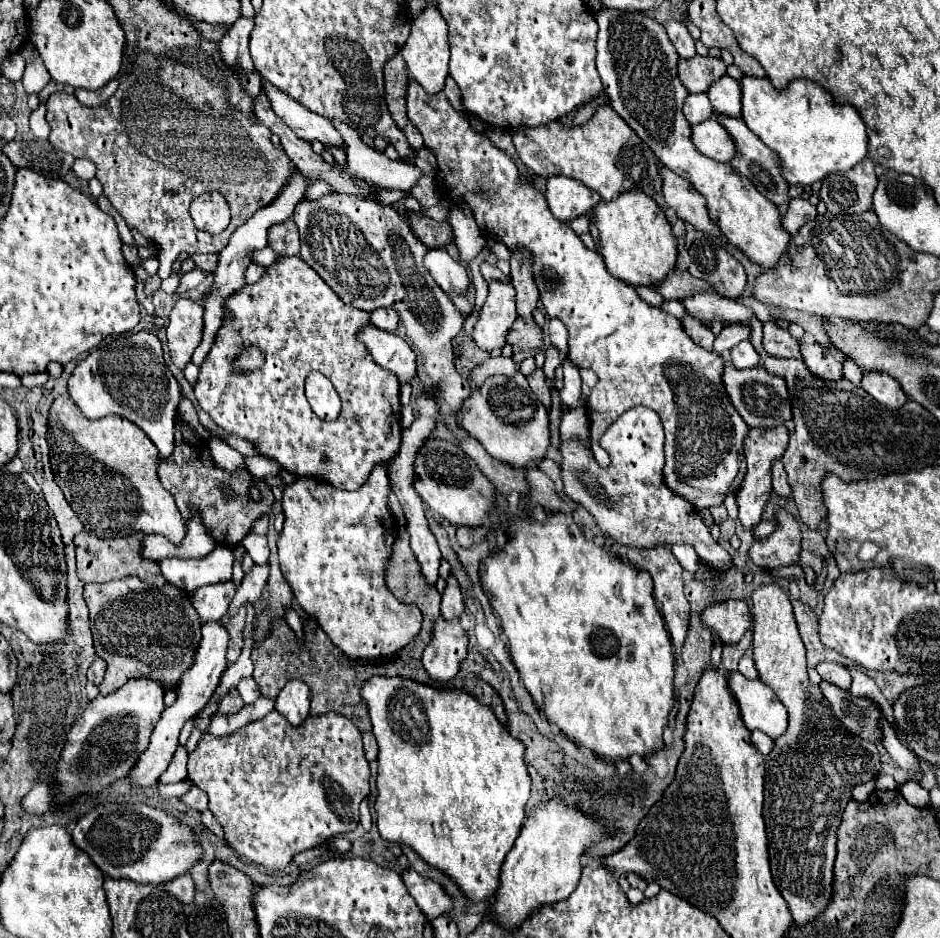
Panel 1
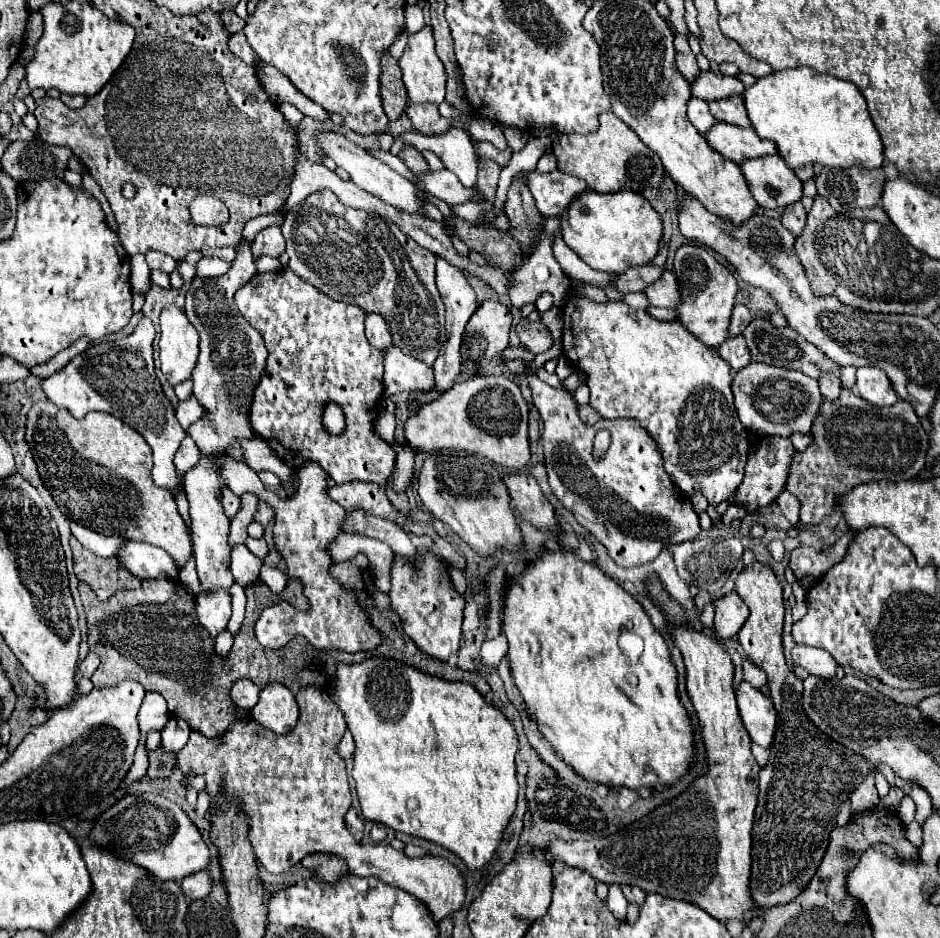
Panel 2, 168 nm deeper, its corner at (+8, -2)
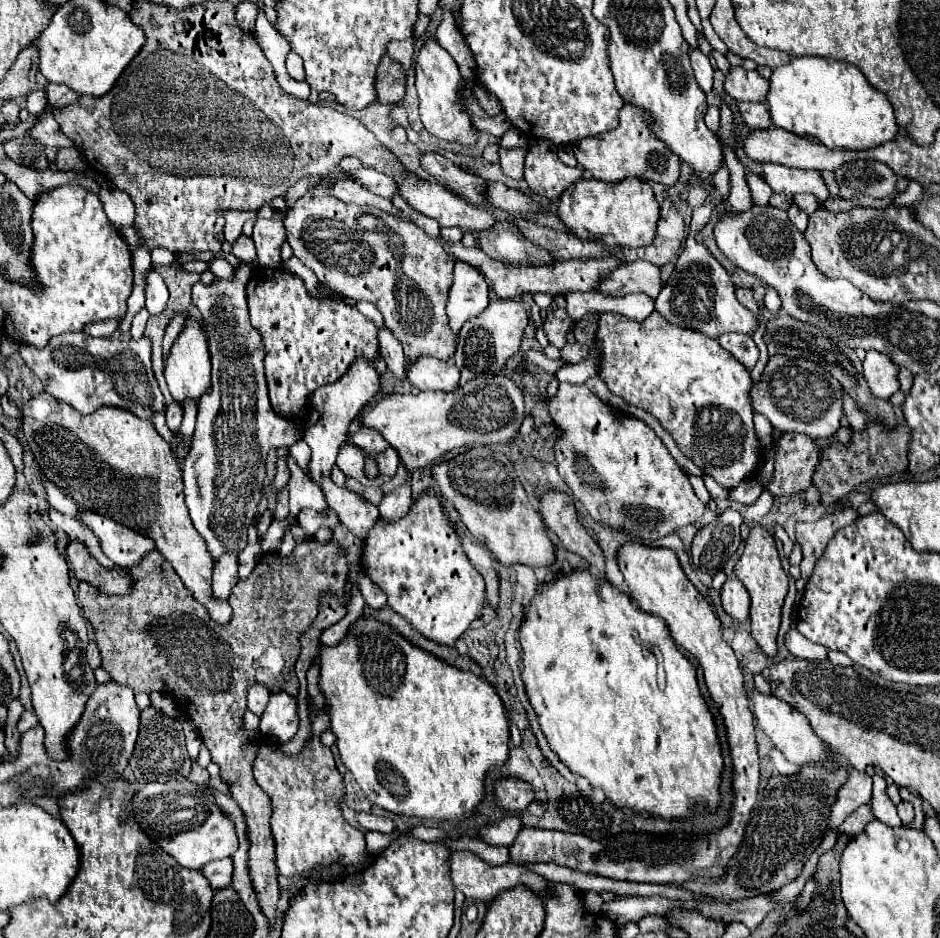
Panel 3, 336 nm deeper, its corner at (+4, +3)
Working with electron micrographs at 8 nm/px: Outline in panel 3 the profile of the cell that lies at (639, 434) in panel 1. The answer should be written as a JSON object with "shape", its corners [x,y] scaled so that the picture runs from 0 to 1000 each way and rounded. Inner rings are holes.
{"shape":[[[597,407],[593,420],[584,426],[584,441],[588,450],[599,461],[590,471],[593,499],[605,522],[620,535],[629,552],[652,563],[665,563],[673,574],[686,578],[705,574],[724,561],[733,561],[748,550],[750,537],[739,529],[733,510],[712,484],[707,473],[699,463],[682,448],[669,446],[669,441],[654,437],[652,433],[639,429],[622,409],[603,409]]]}

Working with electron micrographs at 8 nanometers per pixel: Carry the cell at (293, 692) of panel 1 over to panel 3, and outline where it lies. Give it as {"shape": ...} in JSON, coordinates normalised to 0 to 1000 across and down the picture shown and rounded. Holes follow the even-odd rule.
{"shape":[[[303,738],[288,740],[288,746],[278,763],[276,778],[290,791],[307,791],[318,776],[316,746]]]}

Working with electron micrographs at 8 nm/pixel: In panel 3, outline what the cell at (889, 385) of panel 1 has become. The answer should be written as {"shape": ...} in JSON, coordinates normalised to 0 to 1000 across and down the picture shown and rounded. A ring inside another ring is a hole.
{"shape":[[[924,373],[918,384],[918,394],[924,414],[933,424],[946,426],[956,416],[956,403],[954,403],[956,394],[946,380],[933,373]]]}

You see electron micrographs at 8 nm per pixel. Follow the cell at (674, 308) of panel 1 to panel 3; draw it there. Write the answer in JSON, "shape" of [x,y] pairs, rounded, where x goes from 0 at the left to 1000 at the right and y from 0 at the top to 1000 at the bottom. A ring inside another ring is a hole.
{"shape":[[[771,173],[764,183],[759,187],[761,207],[752,211],[749,217],[739,222],[736,227],[734,247],[731,254],[731,262],[722,271],[718,279],[718,288],[712,296],[712,301],[705,305],[703,313],[697,318],[697,330],[712,343],[731,352],[741,352],[746,356],[752,356],[756,360],[765,360],[771,354],[788,354],[799,356],[805,352],[807,339],[797,333],[793,326],[788,326],[782,318],[782,305],[773,292],[773,288],[756,273],[756,269],[739,258],[739,251],[754,237],[761,220],[774,211],[777,205],[776,181]]]}

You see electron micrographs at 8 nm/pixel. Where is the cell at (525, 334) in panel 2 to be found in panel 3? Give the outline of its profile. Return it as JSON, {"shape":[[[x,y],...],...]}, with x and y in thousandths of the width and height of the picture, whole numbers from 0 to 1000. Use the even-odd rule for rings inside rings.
{"shape":[[[601,328],[584,330],[582,341],[578,343],[582,362],[593,371],[599,371],[603,367],[603,356],[610,352],[610,348],[612,348],[612,343],[601,335]]]}

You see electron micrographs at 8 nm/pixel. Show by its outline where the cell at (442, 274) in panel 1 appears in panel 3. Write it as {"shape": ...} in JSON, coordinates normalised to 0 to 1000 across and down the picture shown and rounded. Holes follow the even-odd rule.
{"shape":[[[486,279],[482,288],[482,305],[478,311],[476,335],[482,354],[488,354],[490,348],[512,335],[520,324],[520,305],[516,296],[512,296],[505,284],[497,279]]]}

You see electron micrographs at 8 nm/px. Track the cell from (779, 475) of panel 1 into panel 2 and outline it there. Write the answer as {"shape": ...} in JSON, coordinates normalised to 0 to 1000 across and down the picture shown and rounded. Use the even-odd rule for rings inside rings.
{"shape":[[[833,523],[833,526],[827,530],[824,536],[831,541],[833,549],[837,551],[837,555],[839,555],[841,560],[846,560],[846,558],[850,555],[850,534],[848,534],[846,528],[841,528],[839,523]]]}

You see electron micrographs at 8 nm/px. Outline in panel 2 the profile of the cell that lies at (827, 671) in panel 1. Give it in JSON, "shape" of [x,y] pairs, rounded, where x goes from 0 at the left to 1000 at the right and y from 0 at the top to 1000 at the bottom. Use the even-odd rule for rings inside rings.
{"shape":[[[846,688],[841,696],[846,709],[859,713],[867,722],[888,722],[890,717],[890,705],[876,692],[861,690],[861,688]]]}

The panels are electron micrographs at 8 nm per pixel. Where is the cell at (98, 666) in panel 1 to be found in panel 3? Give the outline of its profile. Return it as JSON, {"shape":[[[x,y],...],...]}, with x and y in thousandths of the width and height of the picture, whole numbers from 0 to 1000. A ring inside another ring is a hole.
{"shape":[[[95,684],[95,689],[93,689],[93,706],[99,714],[107,710],[107,697],[105,697],[105,691],[101,684]]]}

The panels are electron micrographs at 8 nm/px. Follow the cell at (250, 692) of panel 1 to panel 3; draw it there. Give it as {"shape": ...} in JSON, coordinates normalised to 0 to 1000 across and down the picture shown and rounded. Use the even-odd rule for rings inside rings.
{"shape":[[[269,729],[269,731],[265,731],[265,742],[263,744],[265,744],[265,751],[263,751],[265,757],[271,763],[278,763],[284,748],[286,748],[286,736],[282,731],[278,731],[278,729]]]}

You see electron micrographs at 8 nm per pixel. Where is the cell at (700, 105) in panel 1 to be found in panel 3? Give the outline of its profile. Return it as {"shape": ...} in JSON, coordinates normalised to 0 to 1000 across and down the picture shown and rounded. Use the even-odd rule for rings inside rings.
{"shape":[[[754,113],[752,122],[750,122],[750,132],[756,141],[765,143],[765,115],[763,113]]]}

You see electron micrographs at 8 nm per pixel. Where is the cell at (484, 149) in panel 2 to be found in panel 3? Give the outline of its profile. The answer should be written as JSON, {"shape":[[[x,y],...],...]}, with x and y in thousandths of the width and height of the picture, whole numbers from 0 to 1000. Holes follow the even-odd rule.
{"shape":[[[567,149],[565,160],[559,166],[559,194],[567,207],[593,213],[599,203],[612,196],[618,188],[620,181],[616,177],[601,177],[582,149]]]}

